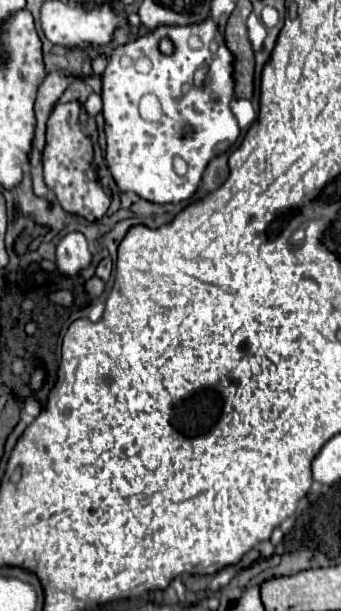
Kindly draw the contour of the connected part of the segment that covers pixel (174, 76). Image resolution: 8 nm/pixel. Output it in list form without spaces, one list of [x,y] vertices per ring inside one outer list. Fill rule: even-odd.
[[[207,19],[201,25],[187,27],[159,27],[137,41],[117,47],[103,73],[103,115],[105,115],[105,139],[107,139],[107,169],[119,191],[131,191],[147,201],[155,203],[179,203],[189,199],[201,181],[207,163],[229,151],[239,137],[239,125],[229,109],[229,95],[233,99],[231,77],[231,51],[225,47],[223,35],[217,25]],[[169,37],[173,53],[163,55],[159,41]],[[189,37],[199,37],[201,47],[191,49]],[[149,59],[149,71],[137,71],[137,61]],[[199,67],[207,67],[201,89],[195,87],[193,75]],[[189,83],[189,95],[183,93],[183,85]],[[145,93],[155,93],[165,109],[159,121],[145,121],[139,115],[139,99]],[[173,155],[181,155],[189,163],[189,173],[179,177],[173,171]]]

